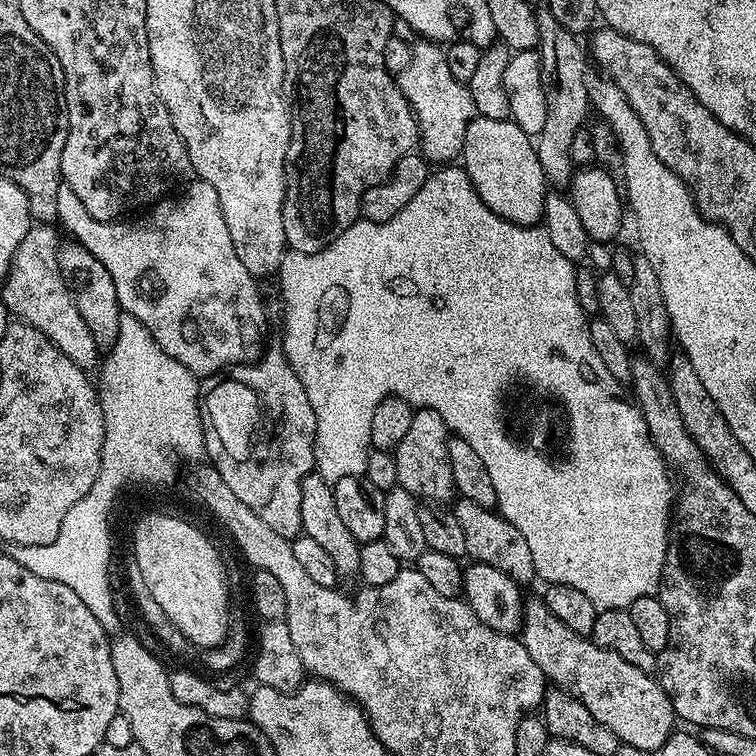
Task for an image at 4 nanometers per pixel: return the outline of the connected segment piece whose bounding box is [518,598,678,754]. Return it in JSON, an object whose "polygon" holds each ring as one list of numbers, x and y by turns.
{"polygon":[[543,598,525,599,524,621,520,627,518,639,526,646,526,654,534,658,538,670,542,670,545,681,574,694,574,698,578,698,578,702,582,702,582,706,586,706,586,710,590,710,590,714,594,714,594,718,598,718,602,726,614,730,621,744,638,746,638,750,656,754,666,742,666,738,672,735,674,731,672,723,677,723,678,717,659,679,655,675,638,670,638,666,630,666,630,662,618,658,614,650,606,650,598,646,591,638,582,634,574,634,570,626,562,623,556,615,550,614,550,606,546,606]]}

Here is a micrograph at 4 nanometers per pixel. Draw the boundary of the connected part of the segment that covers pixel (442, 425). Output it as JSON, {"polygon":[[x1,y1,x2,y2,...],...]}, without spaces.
{"polygon":[[418,408,413,411,410,430,403,436,402,442,398,442,394,455,398,466,397,485,405,488,417,501,444,506,449,503,448,499,453,499,456,487,454,474,450,474,449,439,448,427,446,422,442,422,442,414,438,414,438,410]]}

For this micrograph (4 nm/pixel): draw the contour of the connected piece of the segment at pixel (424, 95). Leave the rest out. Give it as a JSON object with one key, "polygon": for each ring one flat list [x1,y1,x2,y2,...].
{"polygon":[[417,39,412,44,410,66,398,73,398,83,420,123,419,151,429,161,437,160,440,166,455,161,452,159,455,156,457,159,463,153,466,126,470,126,476,116,476,107,468,93,467,84,458,82,458,78,450,74,444,48,435,40]]}

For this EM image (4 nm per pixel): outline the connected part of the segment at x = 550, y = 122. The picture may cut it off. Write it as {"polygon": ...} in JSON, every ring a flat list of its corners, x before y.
{"polygon":[[546,6,536,8,538,30,540,31,540,73,546,98,546,122,542,122,542,130,534,138,538,162,542,162,545,181,552,186,564,186,571,181,574,165,570,158,570,146,574,142,574,134,585,127,590,101,588,98,588,64,590,56,580,45,581,37,577,33,566,30,558,18]]}

